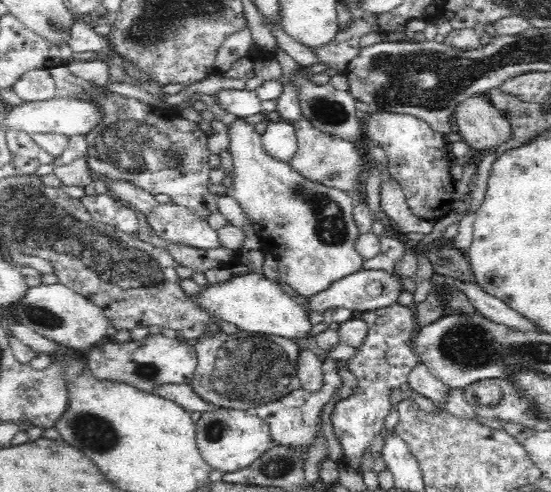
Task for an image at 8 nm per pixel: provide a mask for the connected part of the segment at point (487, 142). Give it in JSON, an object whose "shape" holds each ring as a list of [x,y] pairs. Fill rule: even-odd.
{"shape":[[[470,97],[462,101],[453,114],[454,130],[462,135],[464,141],[472,150],[492,151],[501,146],[504,141],[509,141],[512,135],[510,122],[502,117],[487,98]]]}

